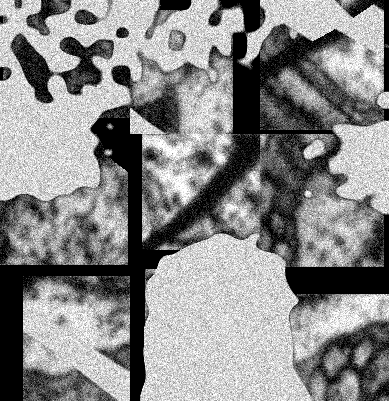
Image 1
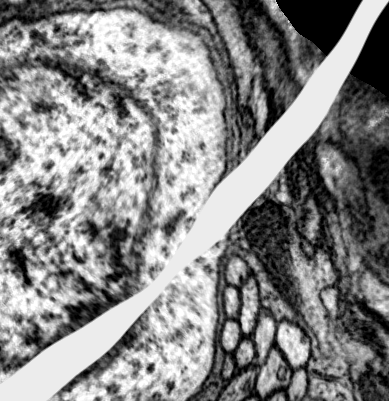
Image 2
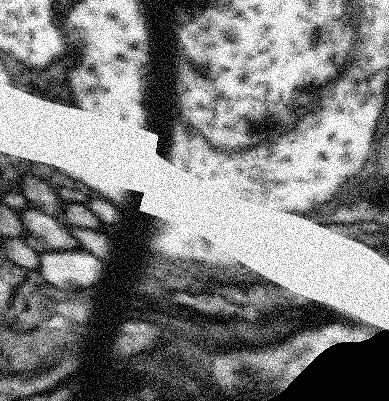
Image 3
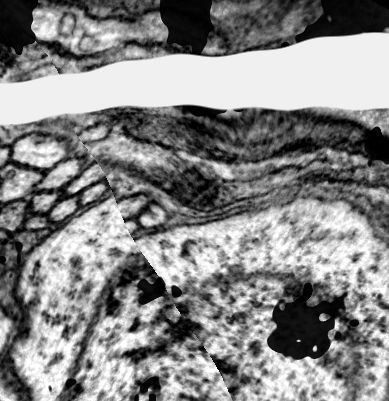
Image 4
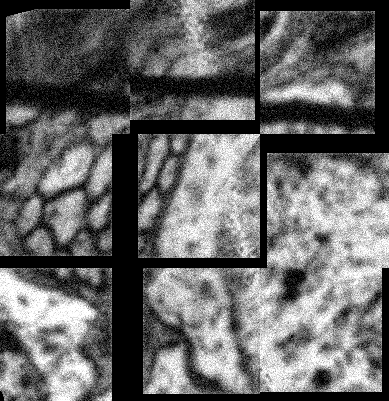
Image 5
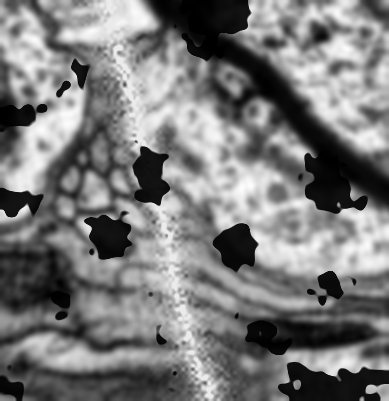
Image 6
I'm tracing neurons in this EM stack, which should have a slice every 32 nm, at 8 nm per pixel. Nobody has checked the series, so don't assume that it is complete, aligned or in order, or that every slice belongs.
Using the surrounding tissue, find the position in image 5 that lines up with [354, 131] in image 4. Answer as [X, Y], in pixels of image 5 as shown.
[237, 14]

